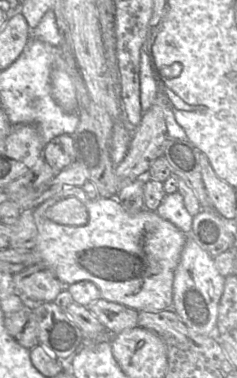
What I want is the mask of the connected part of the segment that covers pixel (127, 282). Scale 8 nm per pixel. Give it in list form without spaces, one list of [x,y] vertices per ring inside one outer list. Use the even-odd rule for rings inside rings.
[[[68,187],[36,207],[33,210],[33,217],[37,227],[33,251],[38,254],[39,261],[51,270],[64,286],[83,280],[90,281],[99,289],[101,298],[138,312],[158,312],[172,308],[174,273],[188,234],[179,230],[170,221],[161,218],[155,211],[144,208],[138,213],[130,214],[116,198],[89,199],[82,187]],[[69,197],[75,197],[85,205],[88,212],[86,224],[60,225],[46,217],[45,212],[49,207]]]

